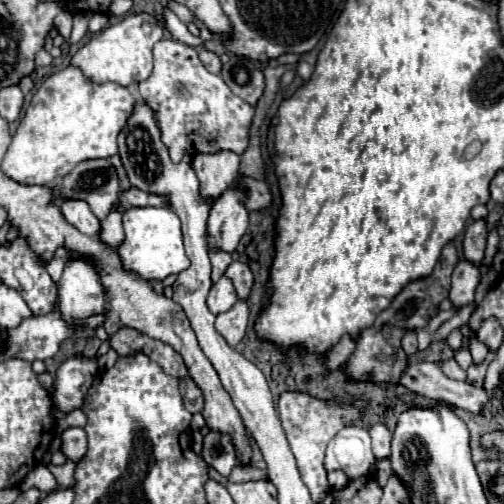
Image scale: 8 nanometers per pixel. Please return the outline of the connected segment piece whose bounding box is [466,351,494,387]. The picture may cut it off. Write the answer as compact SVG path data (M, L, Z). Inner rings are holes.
M494 351L488 355L488 359L482 363L482 365L472 365L470 369L468 369L468 373L466 373L466 381L468 383L472 383L472 385L478 385L478 387L482 387L482 383L484 383L484 373L486 373L486 367L490 365L490 361L494 359Z

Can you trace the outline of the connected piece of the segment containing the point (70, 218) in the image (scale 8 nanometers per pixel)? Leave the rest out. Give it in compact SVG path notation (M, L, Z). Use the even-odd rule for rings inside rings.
M64 201L60 205L60 211L64 219L74 225L78 231L82 231L88 237L98 237L100 233L100 221L94 217L86 201Z

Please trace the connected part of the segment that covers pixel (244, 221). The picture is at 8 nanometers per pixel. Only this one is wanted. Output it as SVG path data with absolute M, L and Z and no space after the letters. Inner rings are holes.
M234 183L210 209L208 217L208 249L232 253L248 227L248 211L244 207L244 191Z

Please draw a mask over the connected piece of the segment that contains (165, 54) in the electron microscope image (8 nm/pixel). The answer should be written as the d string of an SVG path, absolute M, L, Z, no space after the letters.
M162 39L154 45L152 55L152 75L138 83L138 91L158 117L162 141L170 149L172 161L180 161L184 153L216 153L220 149L242 155L248 147L248 129L254 107L236 97L220 75L206 71L194 47L174 39Z

